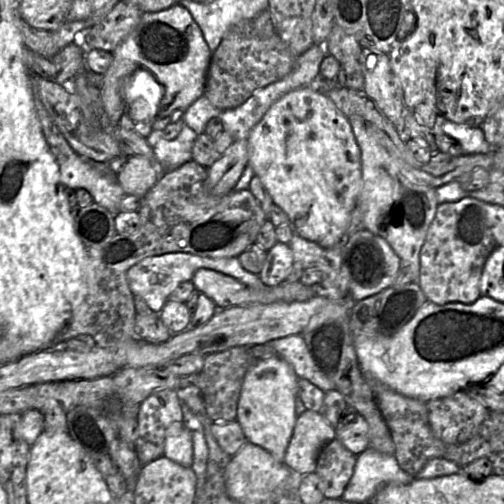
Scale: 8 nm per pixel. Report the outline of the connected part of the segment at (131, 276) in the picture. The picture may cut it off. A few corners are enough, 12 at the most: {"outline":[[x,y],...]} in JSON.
{"outline":[[176,252],[144,258],[126,272],[129,288],[159,313],[199,269],[270,289],[239,257]]}

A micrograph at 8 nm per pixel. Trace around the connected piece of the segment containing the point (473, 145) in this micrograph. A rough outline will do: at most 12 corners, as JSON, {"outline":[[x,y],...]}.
{"outline":[[437,115],[437,126],[463,154],[485,154],[492,147],[480,127]]}

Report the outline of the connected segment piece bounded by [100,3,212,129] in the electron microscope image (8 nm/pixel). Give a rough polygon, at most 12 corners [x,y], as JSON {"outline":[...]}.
{"outline":[[178,3],[144,12],[100,89],[133,129],[122,86],[137,69],[164,88],[157,118],[204,94],[212,52]]}

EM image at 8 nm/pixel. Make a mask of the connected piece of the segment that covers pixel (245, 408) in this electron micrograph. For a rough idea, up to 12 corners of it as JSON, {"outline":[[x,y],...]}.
{"outline":[[275,354],[248,369],[236,421],[283,463],[298,379]]}

